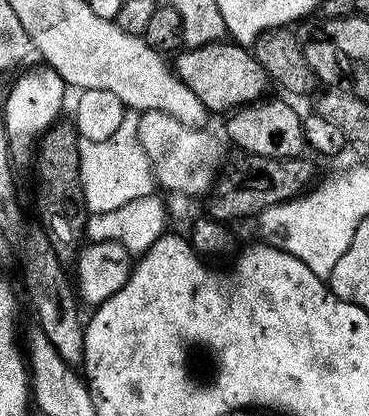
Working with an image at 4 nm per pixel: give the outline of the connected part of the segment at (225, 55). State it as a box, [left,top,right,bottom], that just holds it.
[173,40,271,114]

